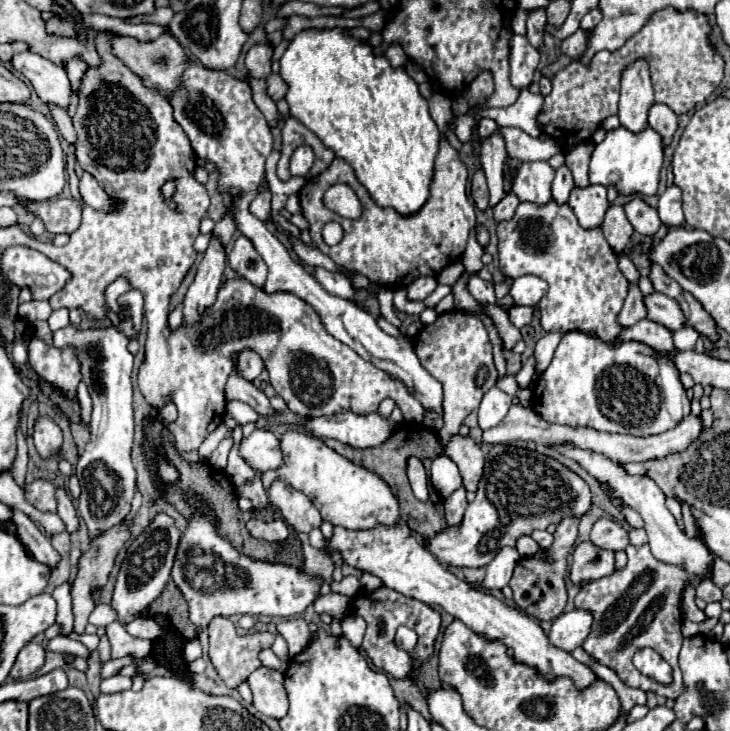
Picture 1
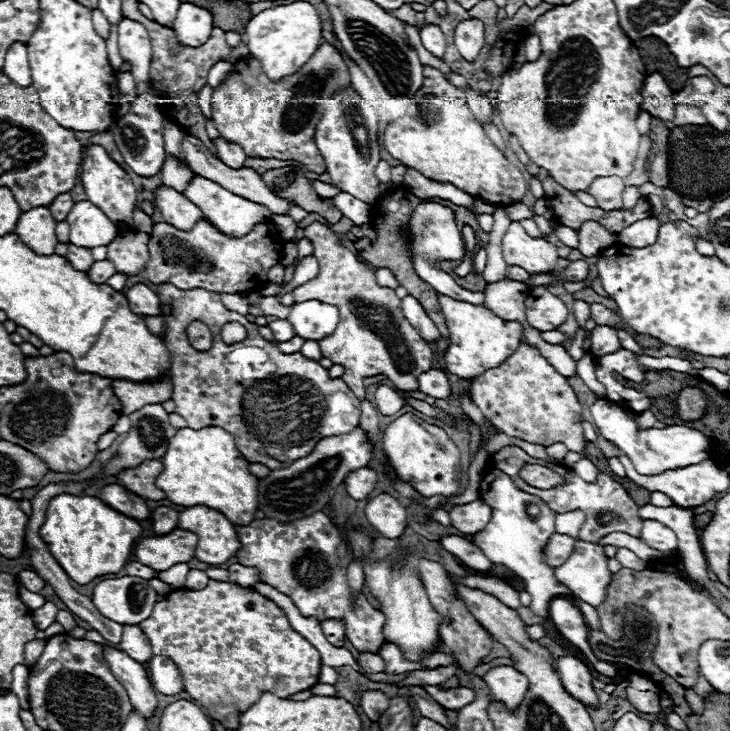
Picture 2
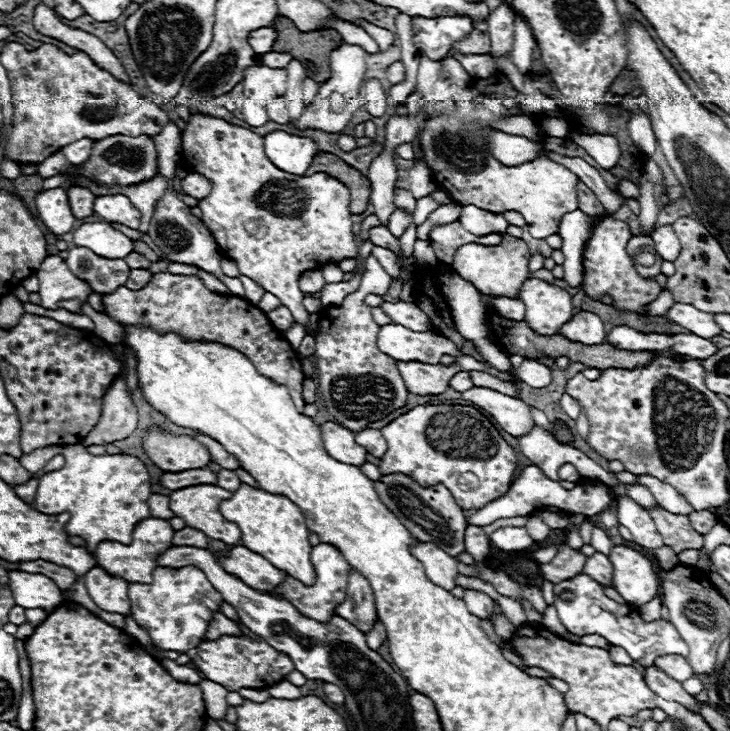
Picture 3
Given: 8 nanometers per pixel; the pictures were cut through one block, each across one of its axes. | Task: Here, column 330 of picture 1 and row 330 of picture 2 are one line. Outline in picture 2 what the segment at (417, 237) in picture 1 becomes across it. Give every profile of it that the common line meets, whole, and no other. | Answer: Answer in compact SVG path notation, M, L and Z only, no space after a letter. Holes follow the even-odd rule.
M168 282L158 284L156 294L160 300L160 316L164 316L164 340L172 352L172 400L176 402L176 414L180 414L190 428L224 428L234 436L246 460L276 470L308 456L322 438L352 432L360 424L360 402L342 378L330 378L326 368L302 356L302 352L282 354L260 336L256 324L238 312L226 310L218 294L210 296L204 288L178 290ZM192 320L202 320L212 330L214 344L210 350L200 352L190 346L186 328ZM226 322L240 322L248 332L246 340L224 344L220 330ZM242 346L266 350L276 364L276 372L260 380L244 380L234 374L226 356Z

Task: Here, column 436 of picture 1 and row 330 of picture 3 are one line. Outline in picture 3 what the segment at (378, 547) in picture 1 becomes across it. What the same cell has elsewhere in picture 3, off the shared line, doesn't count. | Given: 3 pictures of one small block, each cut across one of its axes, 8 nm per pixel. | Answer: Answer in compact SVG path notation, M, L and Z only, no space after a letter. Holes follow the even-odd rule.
M584 310L578 312L576 316L572 316L572 320L568 320L568 324L564 324L560 334L572 342L582 342L586 346L604 344L604 340L606 340L604 322L600 320L600 316L596 316L592 312L584 312Z

